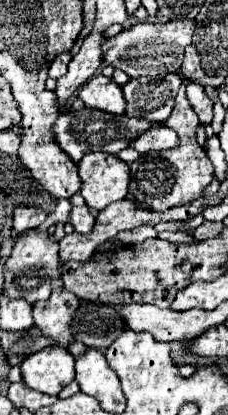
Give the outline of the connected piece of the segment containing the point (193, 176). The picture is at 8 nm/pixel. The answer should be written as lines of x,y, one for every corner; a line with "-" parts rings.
184,83
176,95
176,105
172,115
166,119
166,125
174,131
182,131
182,141
174,149
168,151
148,151
142,153
136,161
130,163
130,187
128,197
140,203
148,211
166,211
174,205
190,203
202,197
204,187
212,181
212,161
208,159
206,151
196,143
196,113
186,99

